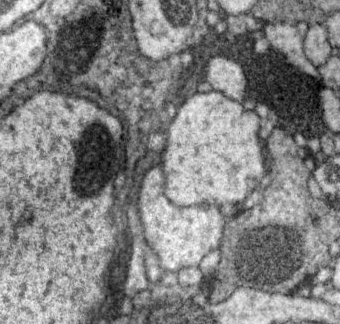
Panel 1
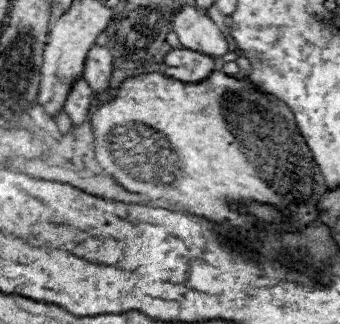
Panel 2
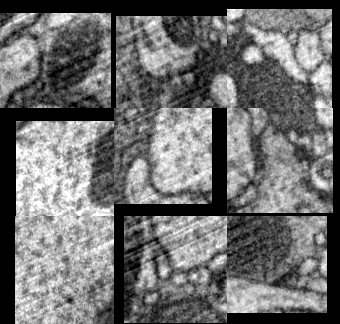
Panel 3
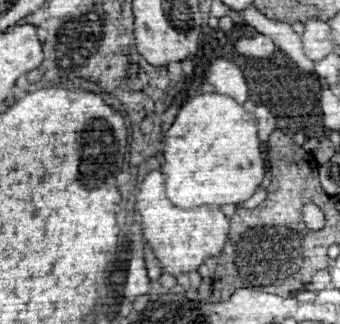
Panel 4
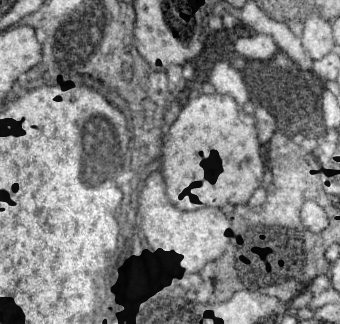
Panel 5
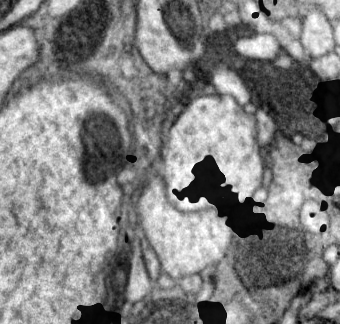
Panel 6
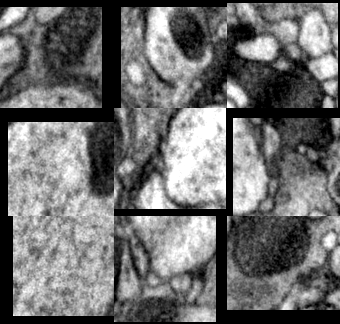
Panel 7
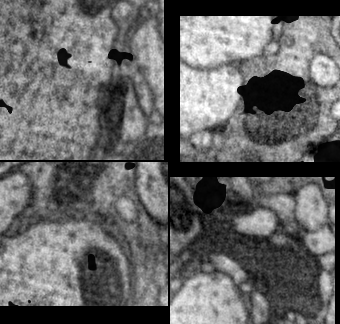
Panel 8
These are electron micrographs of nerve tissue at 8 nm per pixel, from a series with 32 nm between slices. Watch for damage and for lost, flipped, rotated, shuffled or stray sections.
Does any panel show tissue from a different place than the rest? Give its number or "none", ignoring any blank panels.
2

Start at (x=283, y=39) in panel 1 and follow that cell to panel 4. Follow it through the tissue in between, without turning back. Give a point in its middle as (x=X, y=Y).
(x=284, y=38)

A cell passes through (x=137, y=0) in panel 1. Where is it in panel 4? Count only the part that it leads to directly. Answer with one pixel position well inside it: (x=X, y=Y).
(x=167, y=18)

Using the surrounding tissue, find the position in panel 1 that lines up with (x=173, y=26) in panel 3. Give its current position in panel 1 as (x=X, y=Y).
(x=171, y=11)

